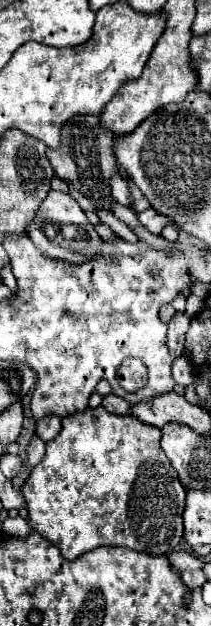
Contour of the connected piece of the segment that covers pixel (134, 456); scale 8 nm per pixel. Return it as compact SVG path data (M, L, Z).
M88 407L86 411L72 413L62 423L62 431L46 443L44 459L22 487L30 527L56 545L68 561L102 545L120 545L150 555L172 553L182 541L186 491L160 449L160 429L140 423L132 415L108 413L104 407Z

